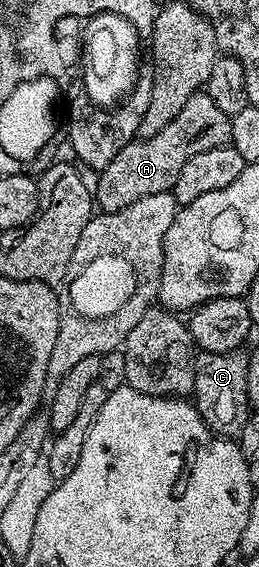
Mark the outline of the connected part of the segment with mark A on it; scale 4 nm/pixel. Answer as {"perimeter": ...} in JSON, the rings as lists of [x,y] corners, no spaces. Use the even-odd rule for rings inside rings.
{"perimeter":[[[204,89],[196,92],[194,97],[190,97],[190,101],[186,101],[186,106],[178,112],[178,117],[174,117],[174,121],[170,121],[170,125],[165,125],[163,129],[158,129],[158,133],[137,137],[131,143],[126,144],[122,149],[122,153],[118,153],[118,157],[114,157],[114,161],[110,161],[110,165],[106,165],[106,169],[99,172],[100,179],[94,183],[94,203],[101,212],[105,211],[121,211],[126,209],[126,205],[130,205],[134,201],[138,201],[142,197],[150,197],[154,193],[162,193],[163,191],[171,191],[174,181],[178,181],[178,173],[184,166],[186,161],[190,161],[190,157],[195,157],[197,153],[204,152],[205,149],[218,149],[218,145],[226,145],[232,142],[232,120],[210,98]]]}

